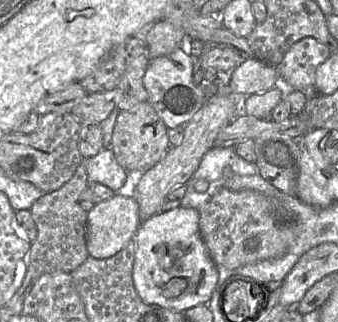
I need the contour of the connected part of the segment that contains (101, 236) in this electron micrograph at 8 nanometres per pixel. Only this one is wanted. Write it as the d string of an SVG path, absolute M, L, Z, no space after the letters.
M115 194L111 199L96 204L87 218L87 250L95 259L106 259L121 251L133 240L141 220L139 206L131 195Z

